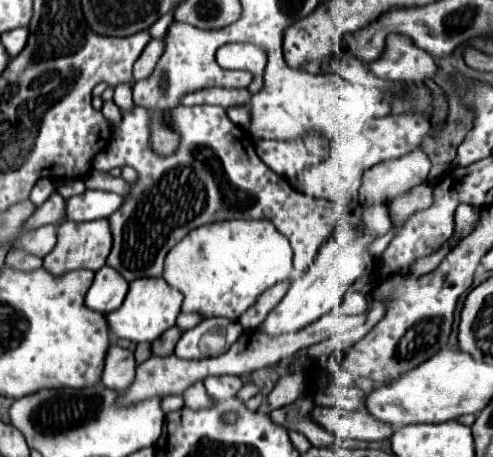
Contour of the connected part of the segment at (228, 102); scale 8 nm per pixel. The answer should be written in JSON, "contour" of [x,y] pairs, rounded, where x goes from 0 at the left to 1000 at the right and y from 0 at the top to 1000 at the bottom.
{"contour":[[[422,190],[406,199],[389,199],[365,217],[365,230],[446,230],[471,234],[483,225],[503,225],[503,195],[462,195],[462,190]]]}

